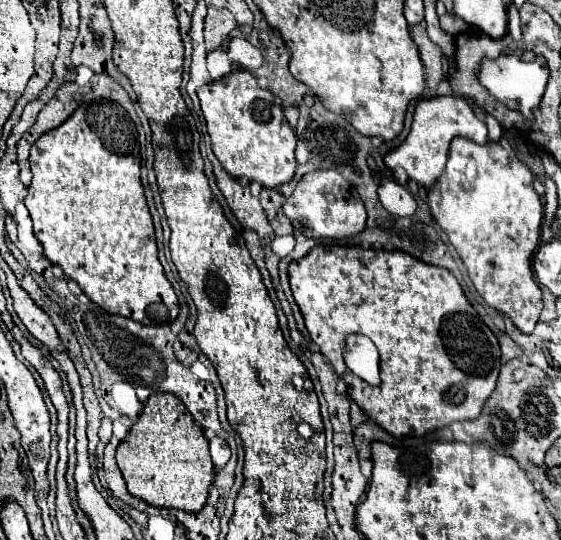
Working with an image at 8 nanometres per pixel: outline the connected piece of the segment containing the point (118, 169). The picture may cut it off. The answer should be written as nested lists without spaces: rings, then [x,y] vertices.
[[[108,100],[84,102],[64,124],[42,134],[30,148],[34,178],[24,204],[30,210],[34,234],[44,248],[44,256],[60,266],[66,278],[76,280],[92,302],[106,308],[106,312],[138,320],[140,324],[162,326],[178,316],[178,298],[156,254],[154,224],[140,184],[140,148],[136,136],[136,126],[122,106]]]

